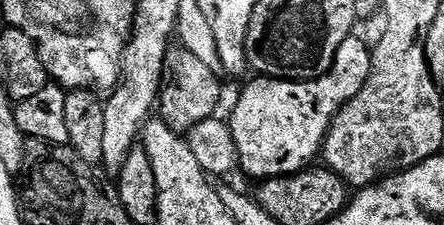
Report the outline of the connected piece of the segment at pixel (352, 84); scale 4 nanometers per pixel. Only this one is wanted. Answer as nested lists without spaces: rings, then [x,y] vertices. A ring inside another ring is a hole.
[[[359,35],[347,37],[340,44],[336,52],[336,58],[329,73],[315,77],[312,81],[298,81],[295,79],[284,80],[278,77],[257,76],[257,81],[252,81],[240,93],[236,106],[232,109],[230,126],[233,135],[233,143],[237,147],[239,168],[245,169],[255,179],[267,179],[270,177],[287,177],[290,173],[299,173],[301,169],[311,166],[312,161],[317,160],[324,144],[324,136],[328,128],[332,126],[332,120],[340,112],[347,101],[354,99],[358,91],[370,79],[372,70],[372,49]]]

